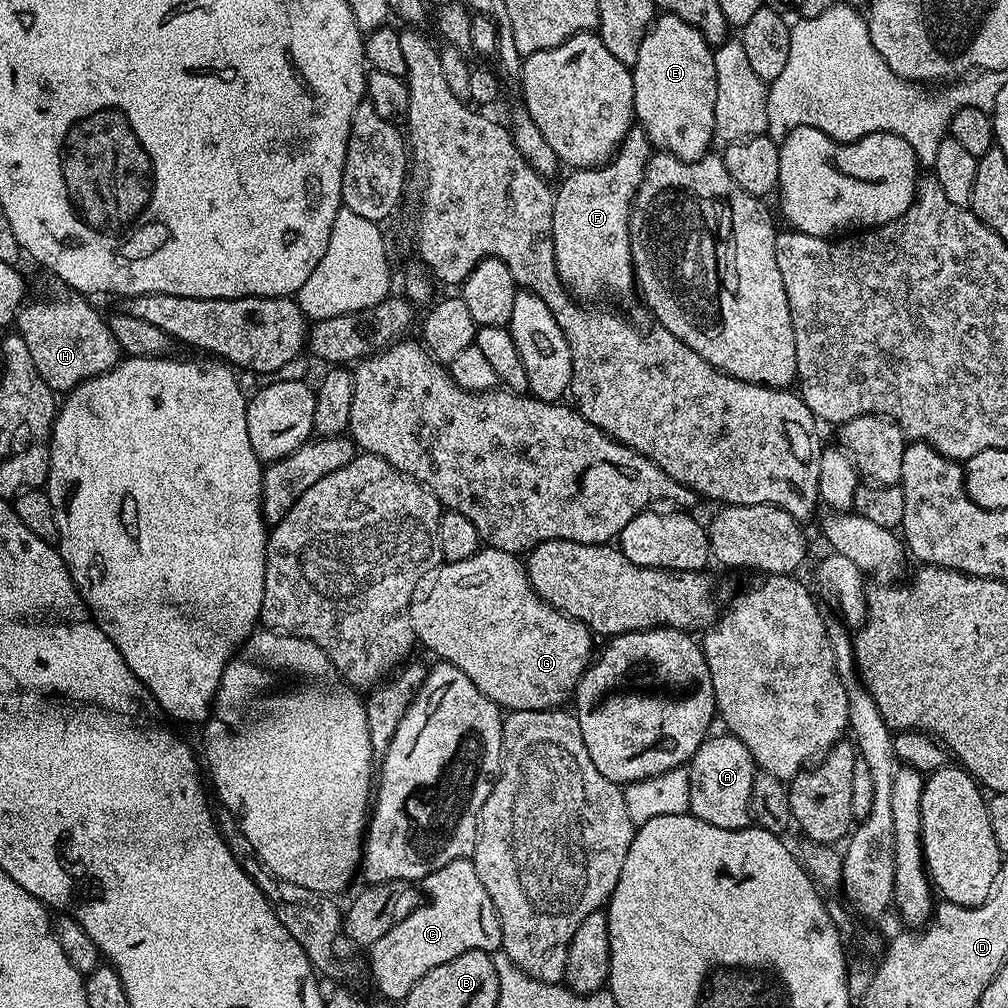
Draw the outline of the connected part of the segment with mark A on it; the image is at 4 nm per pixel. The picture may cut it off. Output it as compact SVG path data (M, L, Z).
M712 734L704 739L686 765L690 778L688 812L702 818L702 822L710 822L710 826L746 828L750 824L750 790L758 769L750 750L746 750L737 736L723 735Z

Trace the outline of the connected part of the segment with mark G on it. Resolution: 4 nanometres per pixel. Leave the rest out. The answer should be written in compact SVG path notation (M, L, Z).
M484 546L481 547L480 551L462 562L447 562L437 568L430 580L432 589L430 589L424 597L421 595L419 598L413 599L410 611L412 613L414 634L416 635L417 641L419 641L421 645L425 644L425 646L436 655L436 658L461 668L466 674L466 678L470 678L470 682L474 682L474 686L478 686L478 690L482 690L482 694L486 694L486 698L490 698L500 709L507 710L508 712L546 710L547 708L556 710L563 705L560 703L562 703L567 696L569 699L569 697L575 693L576 683L580 681L580 675L588 669L589 664L593 663L594 648L592 652L592 640L594 641L594 633L592 629L587 628L581 620L576 620L573 616L559 612L557 608L546 603L546 601L533 590L532 583L528 581L527 567L525 567L521 561L519 564L516 560L519 559L517 559L513 553Z

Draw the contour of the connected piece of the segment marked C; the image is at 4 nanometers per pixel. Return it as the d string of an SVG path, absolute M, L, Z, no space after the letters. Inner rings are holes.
M471 859L446 862L442 870L434 870L422 881L422 892L426 899L394 930L386 930L378 942L374 942L368 956L368 968L372 971L372 980L381 997L389 1002L402 1002L410 994L414 982L426 974L434 966L442 966L442 962L450 962L450 958L458 958L458 954L466 954L470 950L482 950L486 953L497 951L502 945L500 919L494 910L494 902L490 894L486 894L486 886L482 886L482 878L478 878L478 870Z

